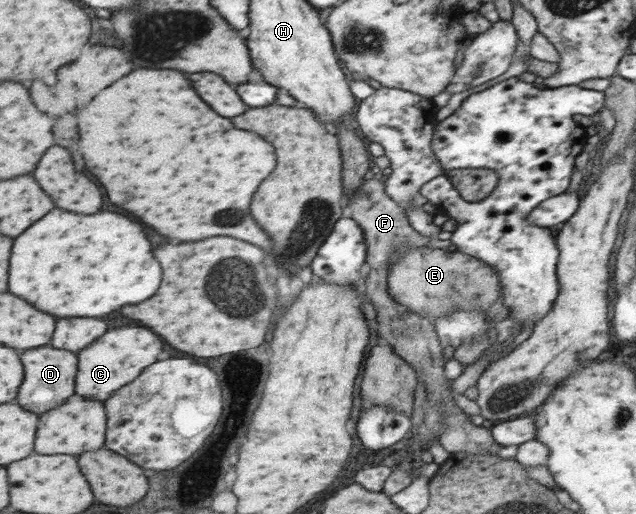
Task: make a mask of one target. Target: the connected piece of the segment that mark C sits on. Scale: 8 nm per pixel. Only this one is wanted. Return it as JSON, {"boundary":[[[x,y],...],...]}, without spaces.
{"boundary":[[[121,327],[107,331],[95,343],[87,345],[79,357],[79,371],[77,371],[77,395],[85,395],[85,399],[105,401],[123,385],[131,383],[147,365],[159,359],[163,351],[163,341],[145,327]]]}

